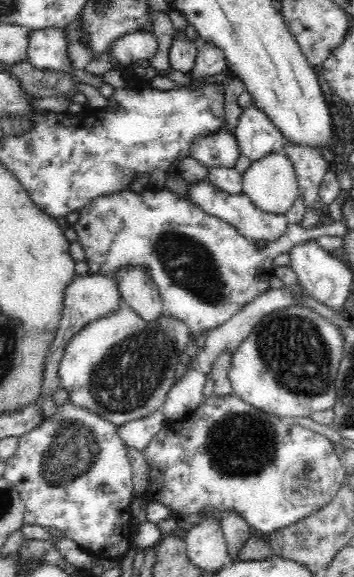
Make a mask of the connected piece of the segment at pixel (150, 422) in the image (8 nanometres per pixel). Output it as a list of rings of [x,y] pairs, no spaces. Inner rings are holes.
[[[154,410],[144,418],[130,420],[122,426],[116,426],[116,428],[118,428],[118,435],[124,443],[128,444],[130,448],[136,448],[140,451],[146,448],[146,444],[156,436],[165,422],[164,413],[161,410]]]

